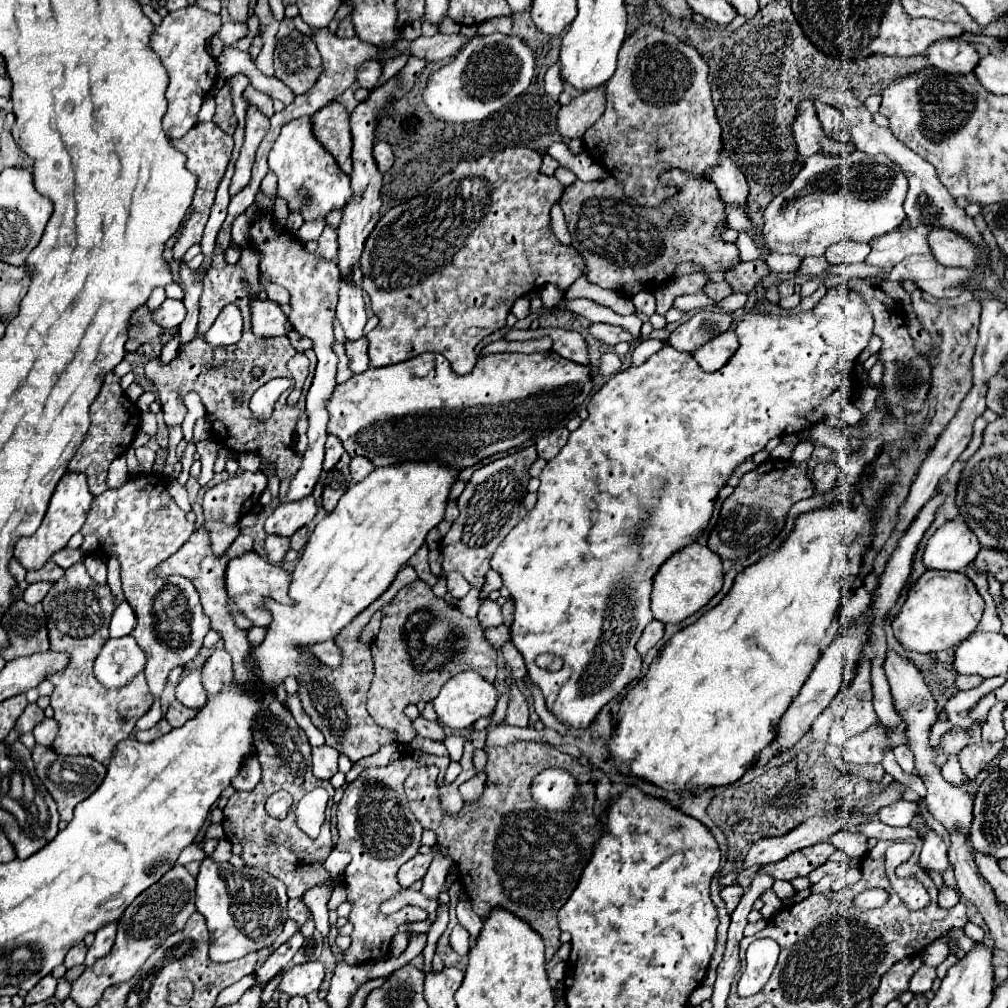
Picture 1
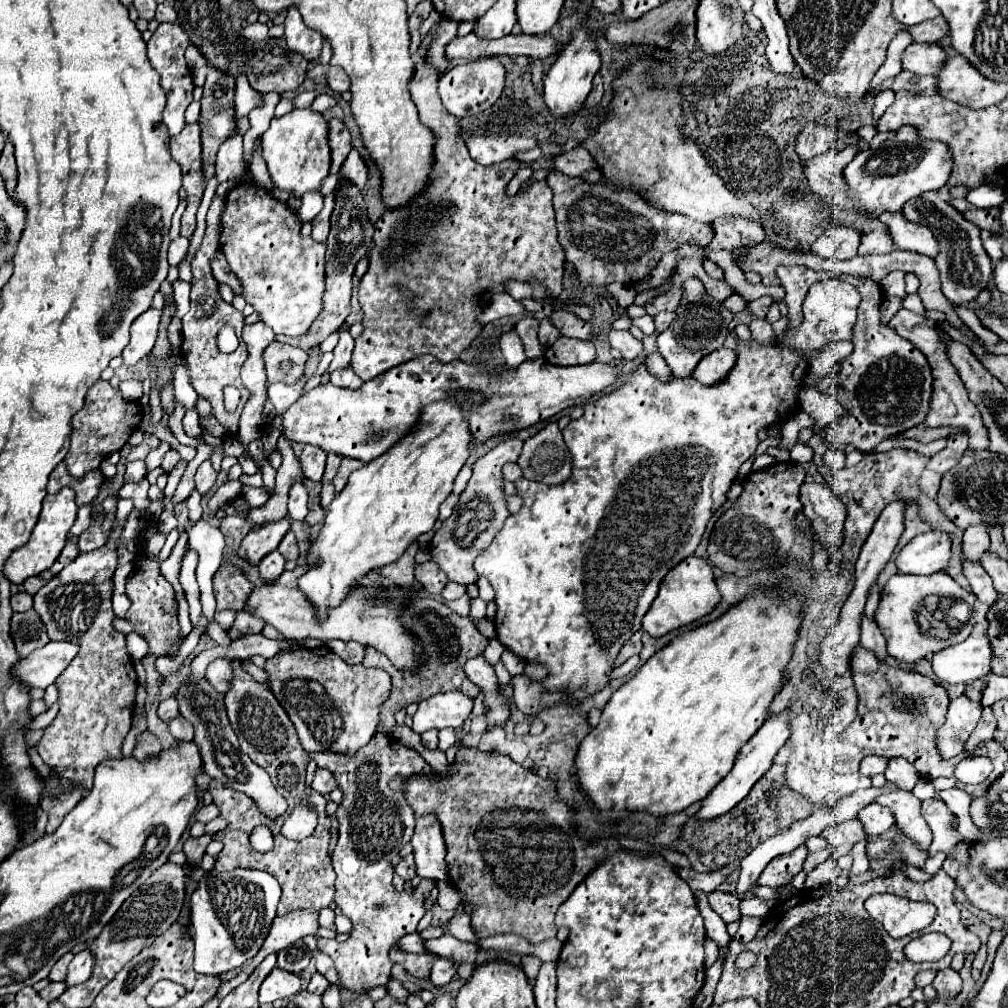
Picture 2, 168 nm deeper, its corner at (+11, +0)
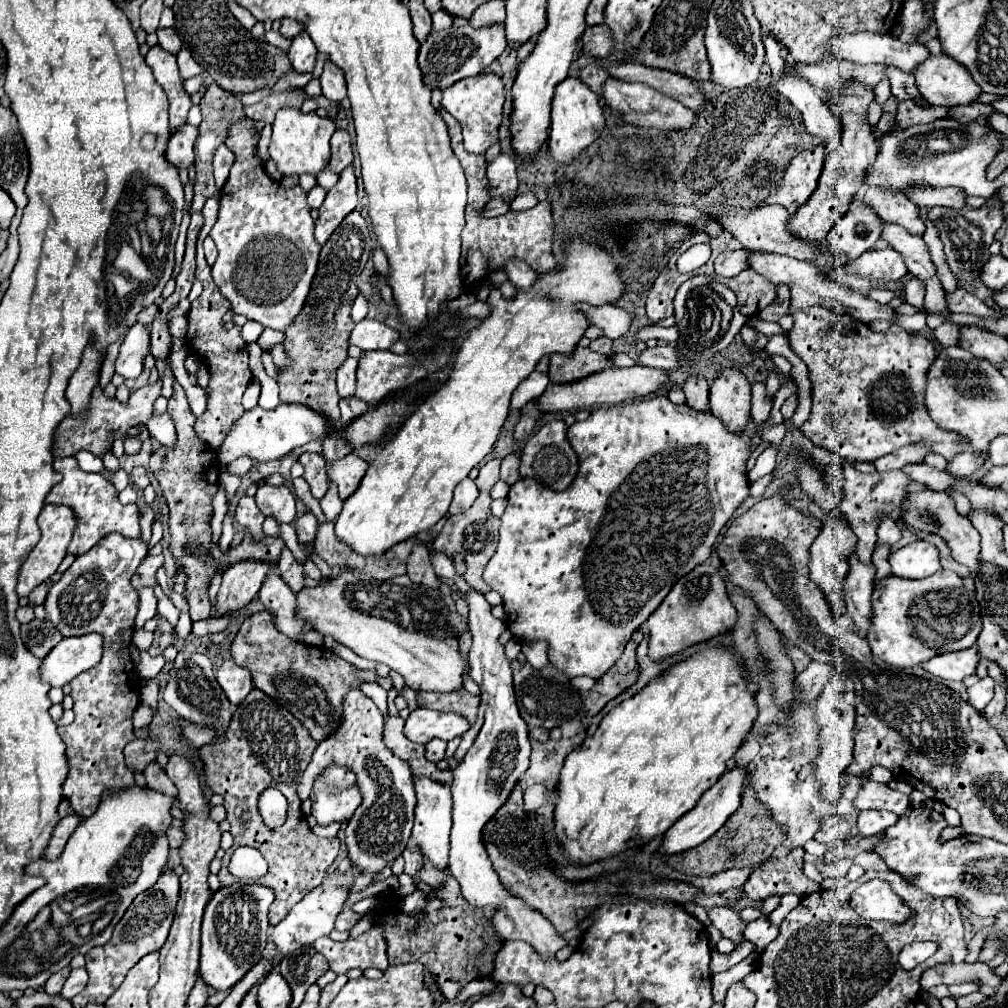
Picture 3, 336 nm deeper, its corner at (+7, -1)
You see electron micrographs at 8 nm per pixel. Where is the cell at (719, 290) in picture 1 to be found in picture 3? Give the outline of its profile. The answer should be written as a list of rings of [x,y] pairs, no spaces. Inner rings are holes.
[[[743,250],[725,252],[725,254],[715,258],[715,274],[717,276],[731,278],[731,276],[737,276],[739,272],[743,272],[745,268],[747,268],[747,262],[745,262]]]

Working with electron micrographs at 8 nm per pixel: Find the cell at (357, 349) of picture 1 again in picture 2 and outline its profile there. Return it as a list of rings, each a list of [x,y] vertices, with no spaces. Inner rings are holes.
[[[345,369],[345,371],[331,373],[331,383],[345,389],[359,389],[363,381],[357,379],[357,375],[353,375],[353,369]]]

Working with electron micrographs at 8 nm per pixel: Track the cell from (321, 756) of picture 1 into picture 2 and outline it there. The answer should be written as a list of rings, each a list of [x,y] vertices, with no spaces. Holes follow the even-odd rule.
[[[317,771],[315,773],[315,781],[313,781],[313,791],[321,793],[321,795],[327,795],[331,791],[335,791],[339,785],[335,781],[335,777],[329,773],[329,771]]]

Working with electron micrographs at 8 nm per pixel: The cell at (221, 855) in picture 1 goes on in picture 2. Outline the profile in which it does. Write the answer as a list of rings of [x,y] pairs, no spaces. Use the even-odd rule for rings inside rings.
[[[204,834],[199,838],[189,837],[184,845],[183,851],[187,858],[187,864],[199,868],[202,858],[206,852],[206,848],[212,841],[212,835]]]

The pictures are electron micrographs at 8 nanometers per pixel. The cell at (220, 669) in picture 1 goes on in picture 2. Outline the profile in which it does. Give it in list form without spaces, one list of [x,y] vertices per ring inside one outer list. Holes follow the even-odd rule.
[[[215,659],[213,663],[209,663],[205,677],[209,677],[209,683],[221,695],[225,695],[231,689],[231,679],[233,679],[233,665],[231,665],[231,661],[229,659]]]

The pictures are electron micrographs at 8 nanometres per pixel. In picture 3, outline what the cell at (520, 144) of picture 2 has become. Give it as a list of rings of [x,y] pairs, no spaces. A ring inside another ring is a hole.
[[[477,74],[457,84],[451,84],[443,90],[441,106],[461,122],[463,144],[469,154],[485,156],[485,152],[499,142],[497,126],[501,124],[501,110],[503,110],[503,82],[497,74]]]

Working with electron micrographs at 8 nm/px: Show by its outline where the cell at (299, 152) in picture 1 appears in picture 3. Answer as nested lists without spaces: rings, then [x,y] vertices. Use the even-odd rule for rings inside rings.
[[[281,108],[273,122],[273,138],[269,146],[269,156],[277,164],[277,170],[283,176],[301,176],[313,174],[317,176],[323,168],[329,166],[331,160],[331,136],[335,132],[335,122],[331,118],[321,118],[315,112],[303,114],[299,108]]]

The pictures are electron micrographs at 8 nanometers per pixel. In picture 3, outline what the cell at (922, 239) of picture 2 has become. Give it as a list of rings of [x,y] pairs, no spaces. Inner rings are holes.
[[[867,188],[863,200],[871,204],[877,214],[893,224],[901,224],[915,236],[925,234],[925,222],[919,216],[919,206],[913,204],[905,194],[893,194],[879,188]]]

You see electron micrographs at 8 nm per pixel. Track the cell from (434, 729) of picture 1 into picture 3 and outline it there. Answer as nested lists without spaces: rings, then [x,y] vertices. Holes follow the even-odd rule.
[[[429,740],[425,744],[425,758],[431,762],[439,762],[445,758],[445,742],[443,740]]]

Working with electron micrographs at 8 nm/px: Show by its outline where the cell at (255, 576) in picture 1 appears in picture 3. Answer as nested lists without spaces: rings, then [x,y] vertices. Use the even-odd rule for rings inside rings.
[[[341,572],[335,578],[321,578],[319,586],[303,588],[297,592],[297,618],[305,624],[311,624],[313,630],[323,636],[335,638],[339,644],[351,648],[355,654],[387,664],[391,670],[405,678],[405,684],[413,690],[431,690],[431,692],[451,692],[463,686],[461,674],[467,664],[459,656],[457,636],[447,636],[447,608],[439,596],[439,590],[427,588],[423,584],[413,584],[409,576],[397,576],[391,582],[361,580],[353,572]]]

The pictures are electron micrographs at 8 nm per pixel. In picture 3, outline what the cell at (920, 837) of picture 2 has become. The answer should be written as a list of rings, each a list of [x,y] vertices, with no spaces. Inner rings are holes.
[[[865,780],[859,796],[855,798],[855,806],[859,810],[891,810],[901,816],[911,808],[911,802],[907,794],[891,790],[887,784]]]

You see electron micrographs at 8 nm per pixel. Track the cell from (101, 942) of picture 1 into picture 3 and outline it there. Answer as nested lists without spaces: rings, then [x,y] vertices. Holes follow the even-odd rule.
[[[75,968],[75,970],[71,970],[71,974],[69,974],[69,978],[67,978],[67,982],[65,982],[63,990],[61,990],[61,996],[67,998],[67,1000],[71,1000],[75,994],[79,994],[79,992],[85,988],[87,978],[89,978],[89,976],[87,976],[85,968]]]

